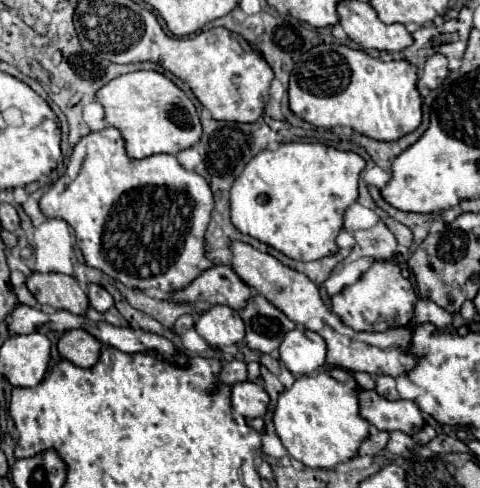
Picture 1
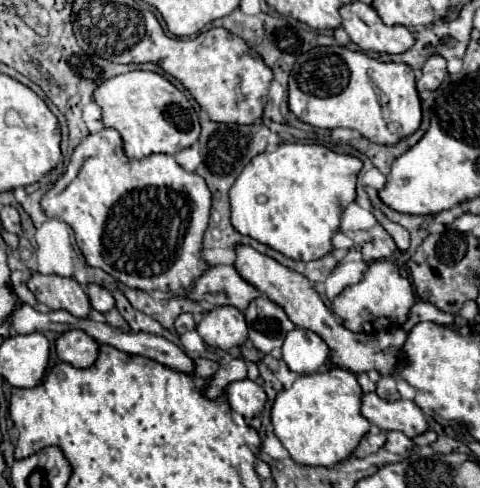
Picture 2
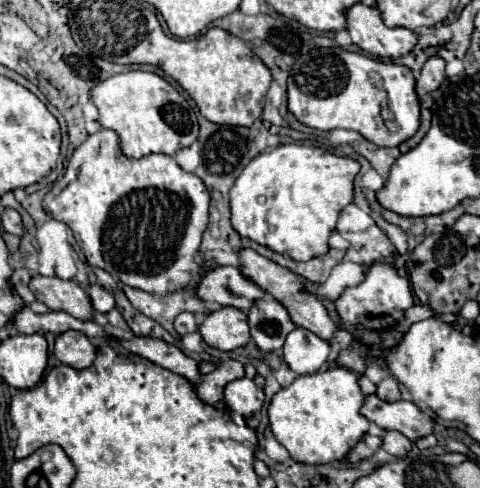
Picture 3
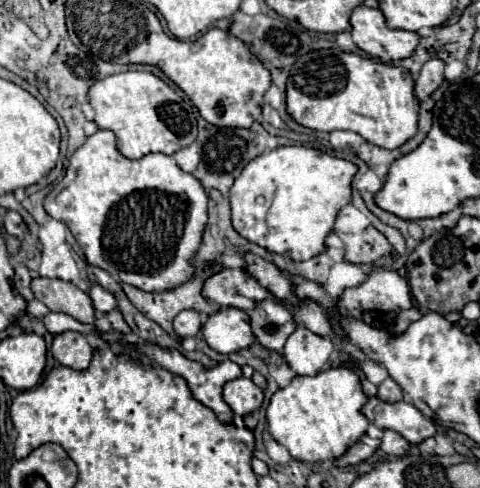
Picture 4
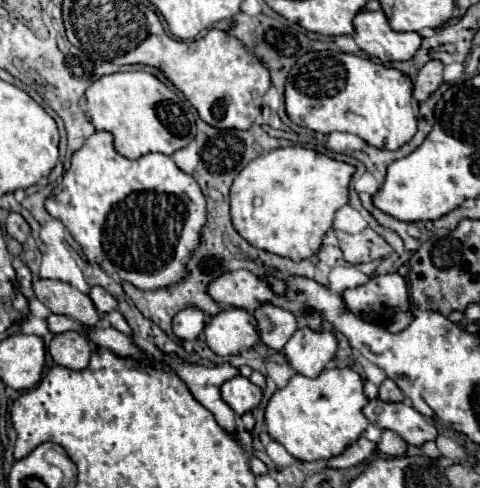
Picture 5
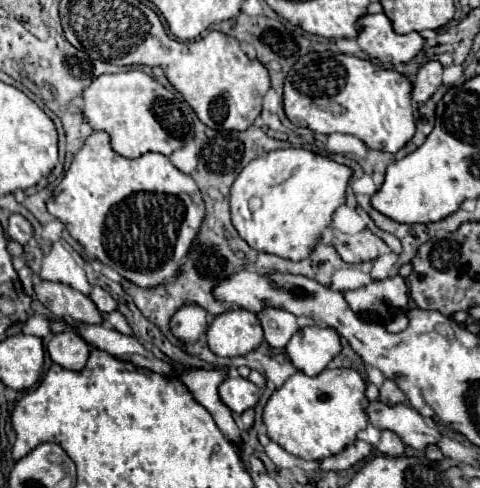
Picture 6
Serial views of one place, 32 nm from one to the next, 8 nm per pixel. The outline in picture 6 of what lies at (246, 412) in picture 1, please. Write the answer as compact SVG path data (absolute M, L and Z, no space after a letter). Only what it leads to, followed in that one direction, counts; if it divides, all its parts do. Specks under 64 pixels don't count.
M242 376L226 378L218 388L220 400L236 414L242 414L246 408L256 406L260 392L262 390L258 386L254 386L250 380L242 378Z

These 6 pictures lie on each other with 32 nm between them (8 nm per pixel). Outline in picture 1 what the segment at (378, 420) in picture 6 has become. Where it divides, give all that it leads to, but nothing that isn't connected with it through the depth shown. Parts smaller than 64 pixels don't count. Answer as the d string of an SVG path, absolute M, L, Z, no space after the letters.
M374 390L360 392L360 416L374 424L378 430L402 430L408 436L420 432L426 422L414 400L386 400Z

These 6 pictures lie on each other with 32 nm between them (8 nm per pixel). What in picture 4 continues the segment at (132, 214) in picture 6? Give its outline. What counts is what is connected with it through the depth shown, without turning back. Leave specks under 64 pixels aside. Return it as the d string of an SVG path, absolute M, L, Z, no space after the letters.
M98 130L74 152L62 182L58 182L44 200L46 212L70 228L92 266L144 292L172 290L192 278L192 258L200 246L208 218L206 204L208 196L200 182L180 170L172 156L148 154L142 160L128 160L118 152L116 136L110 130Z

